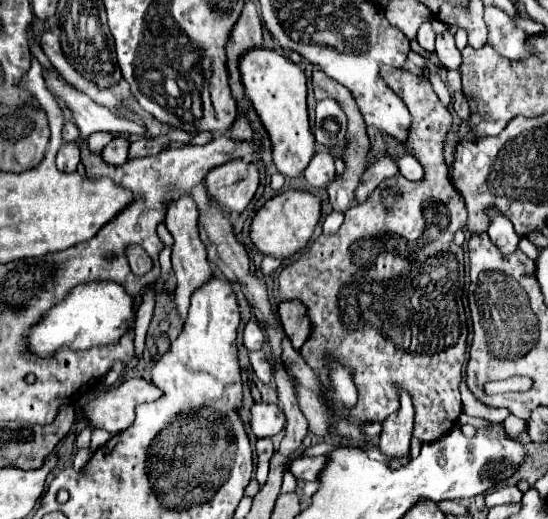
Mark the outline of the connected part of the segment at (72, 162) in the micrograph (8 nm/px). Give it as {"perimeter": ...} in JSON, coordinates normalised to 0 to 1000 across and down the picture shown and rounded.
{"perimeter":[[[120,272],[102,299],[106,326],[131,333],[131,329],[139,329],[142,314],[146,314],[146,276],[142,272]]]}

